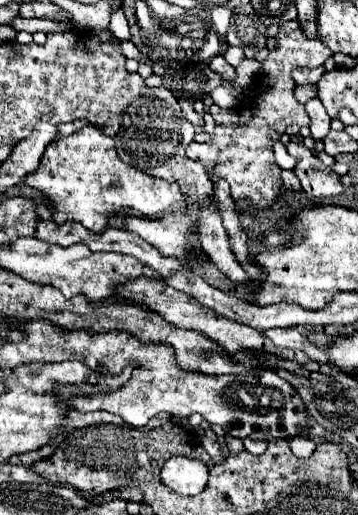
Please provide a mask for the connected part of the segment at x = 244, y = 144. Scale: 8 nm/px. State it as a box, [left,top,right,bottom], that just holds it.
[186,20,332,208]

